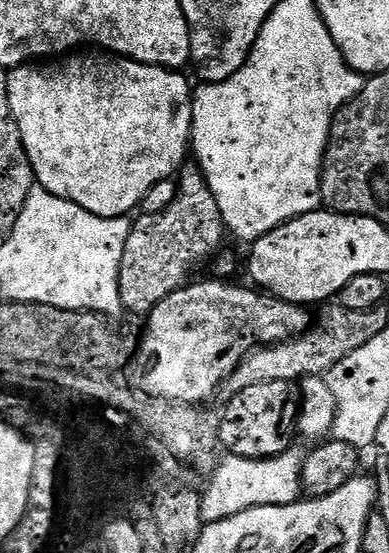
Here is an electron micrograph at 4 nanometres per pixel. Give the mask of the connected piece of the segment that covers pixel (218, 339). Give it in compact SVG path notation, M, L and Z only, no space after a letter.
M222 279L188 283L166 296L146 317L147 333L141 336L129 365L132 389L144 396L203 406L238 370L244 357L260 346L279 344L303 335L313 323L304 305L276 300L254 287L238 288Z

